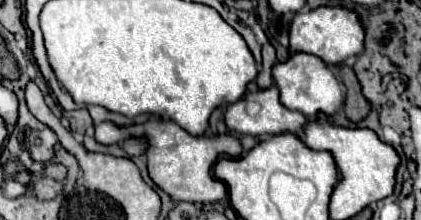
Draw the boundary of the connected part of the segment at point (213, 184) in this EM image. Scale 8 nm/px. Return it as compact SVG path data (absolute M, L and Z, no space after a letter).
M172 120L146 122L142 126L126 126L118 128L112 122L102 122L96 126L96 142L100 144L120 144L128 136L148 136L150 148L146 150L148 172L156 186L160 186L174 202L186 200L194 204L214 204L226 196L226 184L220 182L212 166L218 158L238 158L242 154L242 146L234 136L192 136L182 126Z

